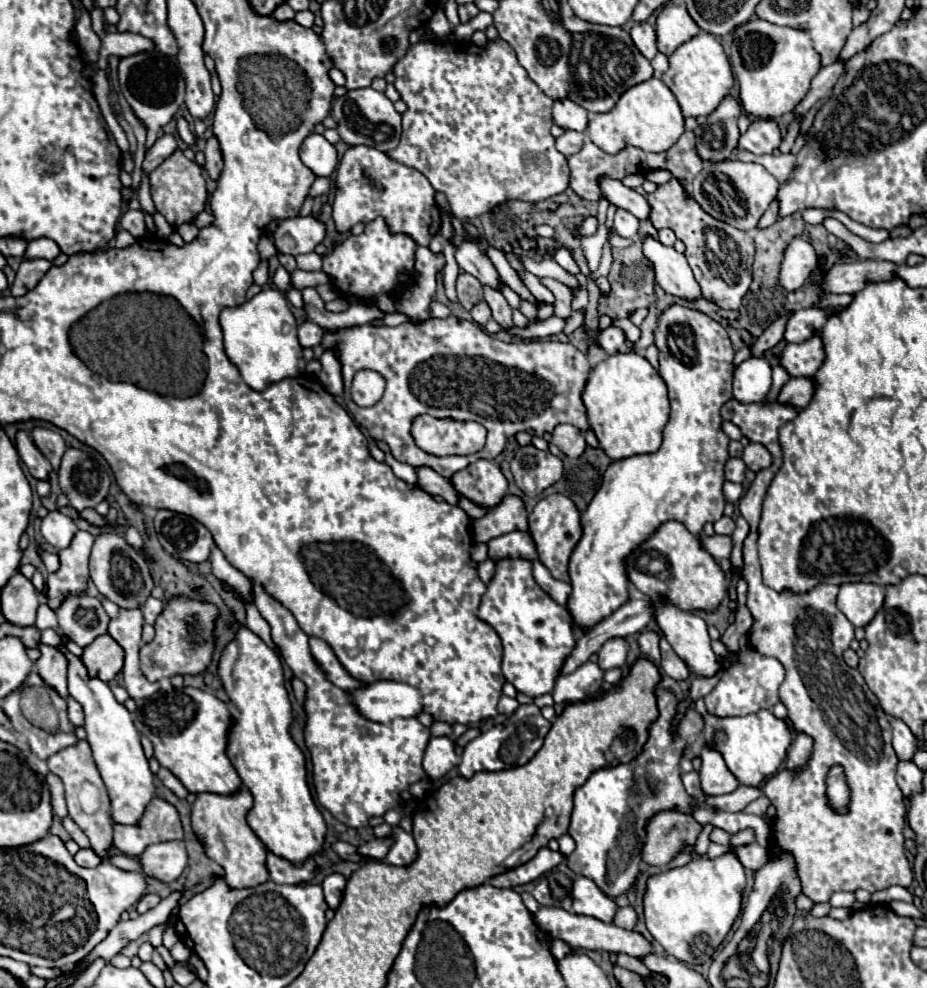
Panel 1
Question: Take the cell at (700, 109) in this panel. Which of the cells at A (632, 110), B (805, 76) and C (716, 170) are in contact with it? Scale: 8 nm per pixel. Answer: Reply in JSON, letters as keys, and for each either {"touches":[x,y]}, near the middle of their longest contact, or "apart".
{"A":{"touches":[673,95]},"B":{"touches":[730,67]},"C":"apart"}

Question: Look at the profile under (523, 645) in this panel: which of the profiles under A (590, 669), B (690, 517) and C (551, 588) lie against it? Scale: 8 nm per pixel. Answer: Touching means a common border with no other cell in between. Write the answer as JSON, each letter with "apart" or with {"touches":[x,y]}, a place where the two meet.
{"A":{"touches":[555,683]},"B":{"touches":[571,619]},"C":{"touches":[545,591]}}

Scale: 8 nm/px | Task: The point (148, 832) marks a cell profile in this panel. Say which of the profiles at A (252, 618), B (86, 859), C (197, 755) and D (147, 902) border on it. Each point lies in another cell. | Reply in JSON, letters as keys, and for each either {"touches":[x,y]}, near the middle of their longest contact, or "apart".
{"A":"apart","B":"apart","C":"apart","D":"apart"}

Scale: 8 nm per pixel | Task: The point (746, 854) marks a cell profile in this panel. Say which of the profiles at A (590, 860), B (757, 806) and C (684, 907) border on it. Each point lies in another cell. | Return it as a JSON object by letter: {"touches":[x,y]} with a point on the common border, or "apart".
{"A":{"touches":[759,844]},"B":"apart","C":{"touches":[738,859]}}

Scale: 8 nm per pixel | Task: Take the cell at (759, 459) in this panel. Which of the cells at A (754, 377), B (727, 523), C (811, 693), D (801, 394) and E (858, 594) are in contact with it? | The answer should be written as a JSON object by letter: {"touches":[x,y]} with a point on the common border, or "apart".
{"A":"apart","B":"apart","C":{"touches":[767,451]},"D":"apart","E":"apart"}

